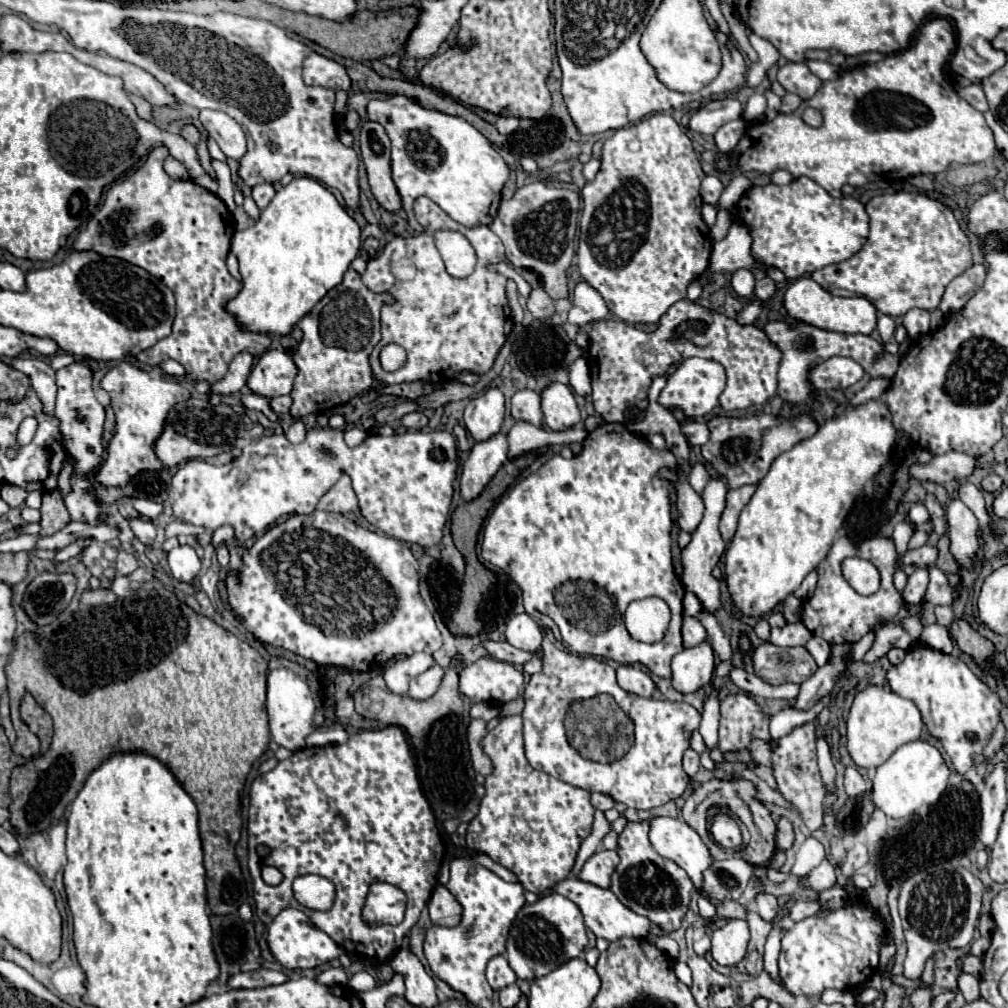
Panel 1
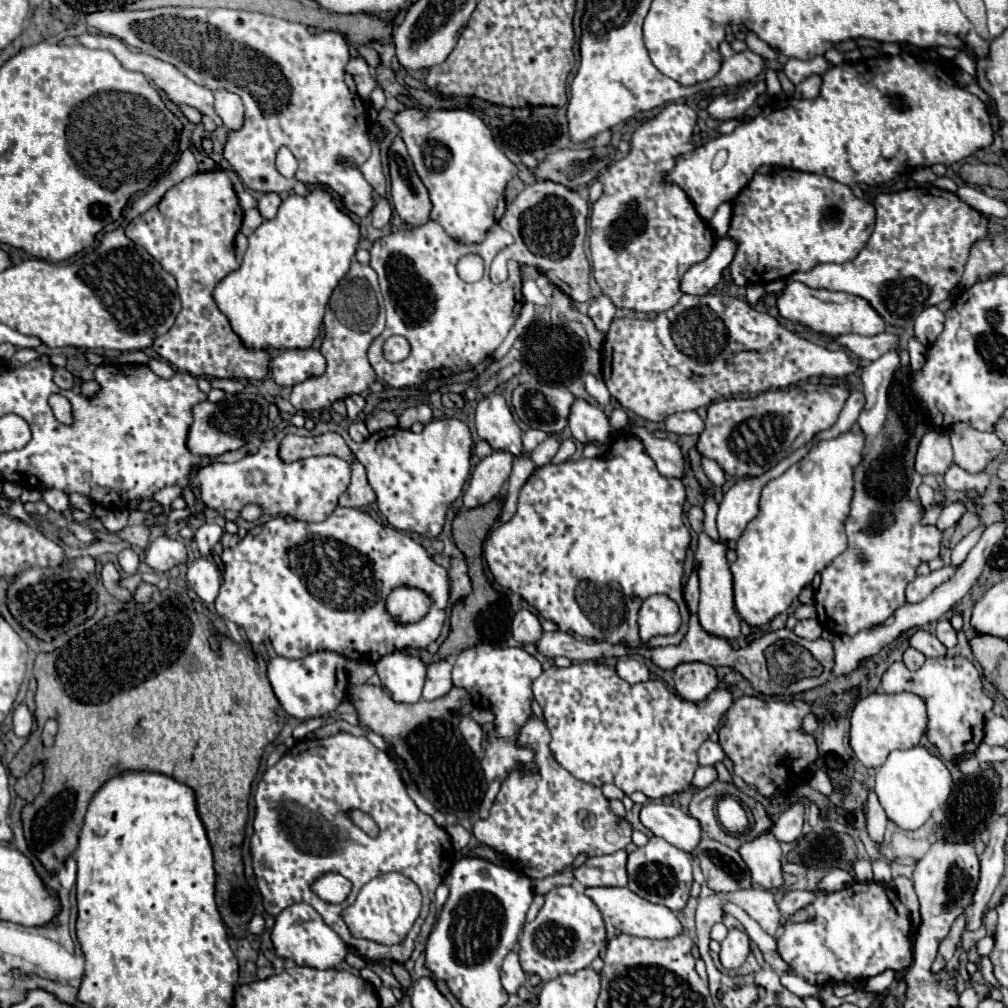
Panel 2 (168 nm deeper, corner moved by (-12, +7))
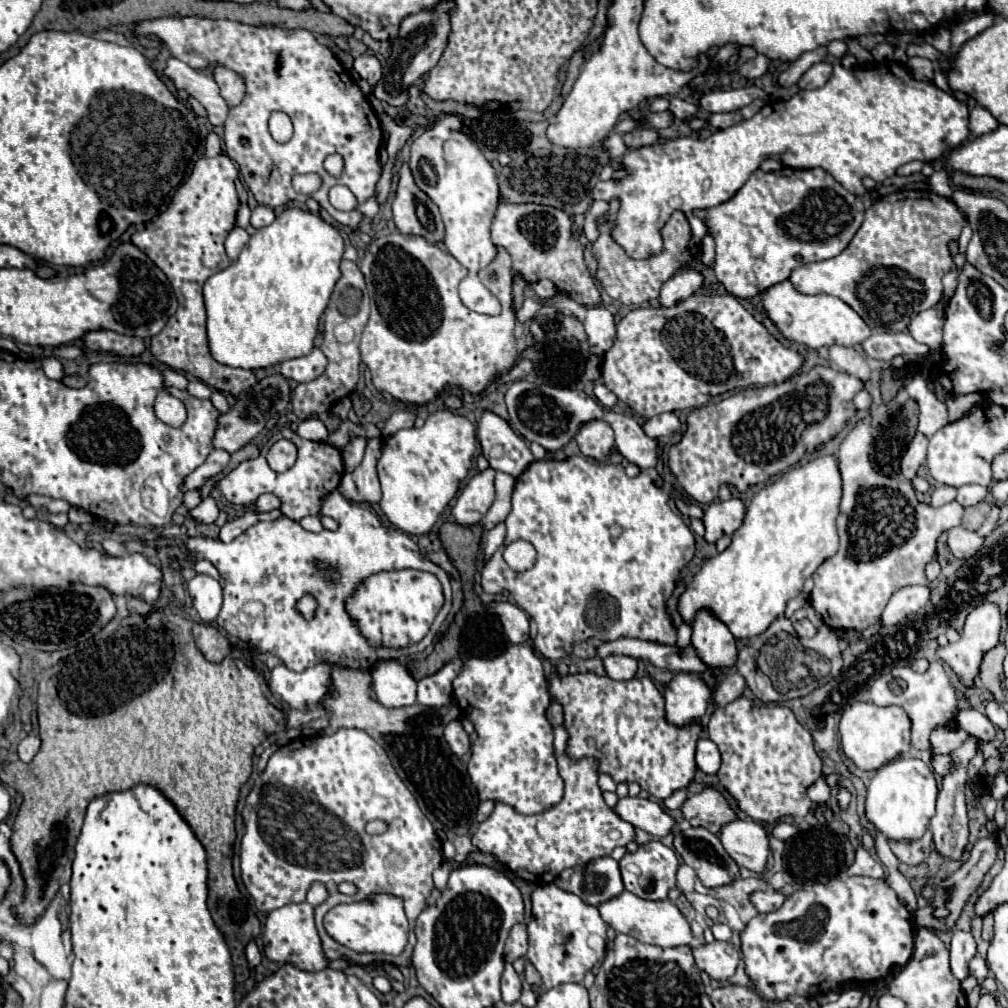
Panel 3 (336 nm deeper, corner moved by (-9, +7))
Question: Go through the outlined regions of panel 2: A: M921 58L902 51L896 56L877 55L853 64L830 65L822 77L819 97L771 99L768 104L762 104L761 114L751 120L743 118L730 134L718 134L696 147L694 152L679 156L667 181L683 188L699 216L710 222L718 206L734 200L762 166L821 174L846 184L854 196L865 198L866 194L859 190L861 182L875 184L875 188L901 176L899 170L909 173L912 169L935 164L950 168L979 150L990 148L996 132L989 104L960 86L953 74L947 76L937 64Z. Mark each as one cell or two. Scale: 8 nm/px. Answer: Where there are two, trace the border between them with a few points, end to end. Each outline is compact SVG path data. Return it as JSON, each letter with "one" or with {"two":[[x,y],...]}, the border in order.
{"A":"one"}

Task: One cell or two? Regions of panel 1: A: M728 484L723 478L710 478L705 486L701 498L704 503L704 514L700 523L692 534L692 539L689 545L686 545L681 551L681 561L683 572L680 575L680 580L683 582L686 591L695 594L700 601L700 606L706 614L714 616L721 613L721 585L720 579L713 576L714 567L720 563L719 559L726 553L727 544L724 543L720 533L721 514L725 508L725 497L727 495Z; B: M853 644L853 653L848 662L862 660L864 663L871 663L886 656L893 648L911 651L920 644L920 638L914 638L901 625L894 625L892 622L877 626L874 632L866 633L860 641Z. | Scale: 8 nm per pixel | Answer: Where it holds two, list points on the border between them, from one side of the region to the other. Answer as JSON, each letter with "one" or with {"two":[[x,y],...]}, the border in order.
{"A":"one","B":{"two":[[875,631],[872,644],[862,656],[862,660]]}}

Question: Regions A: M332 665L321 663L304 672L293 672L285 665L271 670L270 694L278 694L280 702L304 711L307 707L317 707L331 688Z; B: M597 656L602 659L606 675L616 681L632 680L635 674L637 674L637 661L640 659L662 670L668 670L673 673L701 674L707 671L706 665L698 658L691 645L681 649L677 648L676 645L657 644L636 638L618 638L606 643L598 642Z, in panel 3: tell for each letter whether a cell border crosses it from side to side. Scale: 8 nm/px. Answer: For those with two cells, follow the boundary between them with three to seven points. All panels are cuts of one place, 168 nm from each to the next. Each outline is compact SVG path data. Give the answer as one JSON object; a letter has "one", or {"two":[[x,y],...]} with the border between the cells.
{"A":"one","B":{"two":[[602,659],[612,653],[621,653],[634,657],[637,660]]}}

